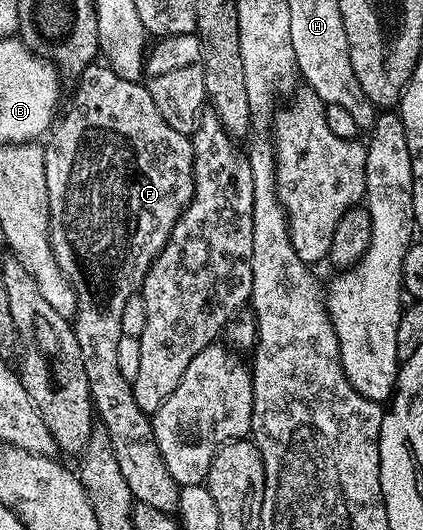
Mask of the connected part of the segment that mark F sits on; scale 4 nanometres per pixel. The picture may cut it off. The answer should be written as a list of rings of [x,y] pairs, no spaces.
[[[93,62],[80,73],[75,81],[75,84],[77,83],[76,93],[72,96],[72,105],[69,106],[68,113],[64,116],[64,121],[62,121],[62,116],[59,123],[51,129],[50,135],[47,137],[47,140],[49,139],[48,144],[43,145],[44,165],[46,166],[46,190],[48,191],[48,237],[50,238],[52,253],[60,267],[60,273],[68,279],[76,295],[74,327],[78,338],[78,350],[82,350],[82,362],[86,370],[88,389],[92,395],[92,406],[99,423],[108,432],[108,437],[114,450],[114,458],[118,458],[118,470],[122,470],[122,478],[126,478],[126,486],[130,486],[133,501],[146,506],[154,506],[154,510],[162,510],[172,514],[180,506],[181,485],[176,484],[174,478],[170,478],[170,472],[166,470],[166,462],[162,458],[162,454],[158,450],[158,442],[154,438],[149,413],[143,412],[138,406],[138,402],[134,402],[132,385],[126,378],[122,378],[122,370],[118,370],[118,342],[122,336],[122,309],[126,307],[126,302],[130,302],[132,296],[137,295],[143,289],[144,279],[150,270],[150,266],[156,261],[156,256],[159,252],[166,246],[166,242],[170,238],[178,218],[184,213],[184,208],[192,201],[192,195],[194,194],[192,141],[185,133],[174,130],[174,126],[170,126],[166,122],[166,118],[162,118],[158,106],[154,106],[154,98],[150,98],[150,90],[144,87],[140,80],[127,80],[119,76],[114,69],[107,66],[99,68],[98,65],[99,63]]]

